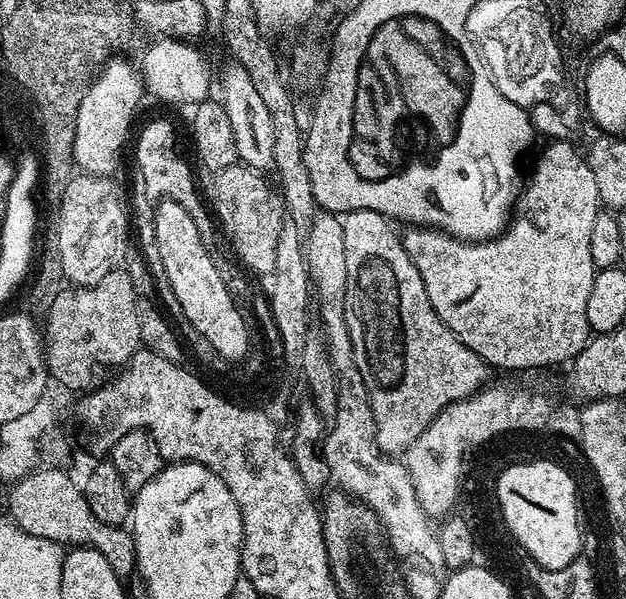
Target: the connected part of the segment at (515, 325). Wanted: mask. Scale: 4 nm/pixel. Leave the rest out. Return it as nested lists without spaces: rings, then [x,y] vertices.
[[[550,140],[549,146],[537,157],[537,162],[533,165],[533,174],[528,174],[524,182],[520,197],[515,202],[516,212],[512,214],[508,226],[498,237],[491,237],[487,241],[463,241],[459,237],[453,237],[450,233],[442,233],[440,229],[430,229],[428,227],[409,227],[406,233],[400,234],[403,247],[415,263],[419,275],[423,279],[423,287],[427,287],[427,299],[431,299],[431,307],[451,327],[451,331],[467,348],[475,351],[485,360],[486,366],[497,369],[541,369],[544,365],[557,365],[560,361],[572,362],[573,358],[589,344],[591,340],[591,330],[587,323],[587,299],[591,296],[591,283],[593,282],[594,267],[591,259],[591,226],[595,224],[595,219],[599,212],[601,199],[599,197],[598,186],[595,183],[594,172],[591,171],[586,158],[576,153],[574,142]]]

